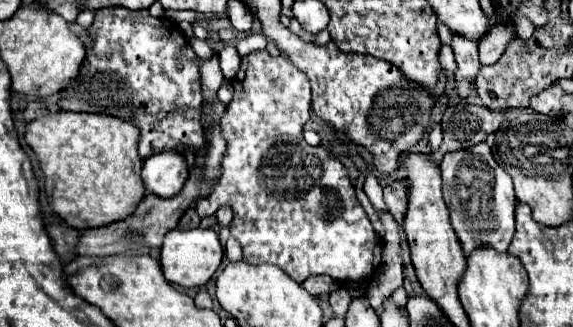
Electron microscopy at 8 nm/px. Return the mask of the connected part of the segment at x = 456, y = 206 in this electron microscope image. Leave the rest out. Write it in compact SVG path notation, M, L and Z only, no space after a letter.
M483 141L467 151L449 151L441 161L443 175L443 199L451 209L451 225L459 235L459 241L465 249L465 255L471 253L471 247L483 243L485 239L493 247L509 247L515 233L515 195L511 177L497 165L493 159L491 147Z

